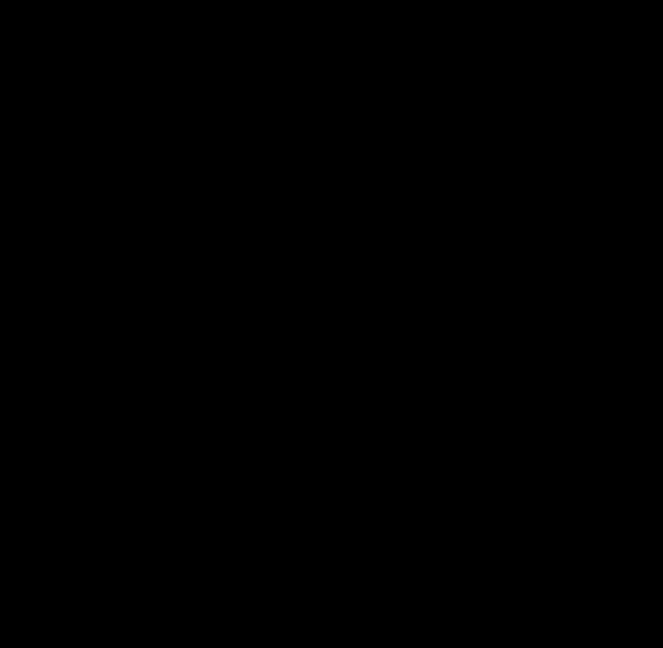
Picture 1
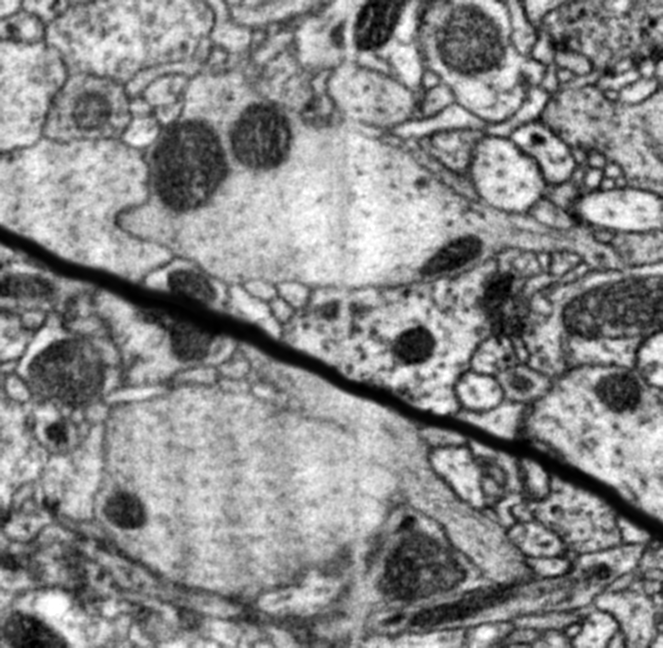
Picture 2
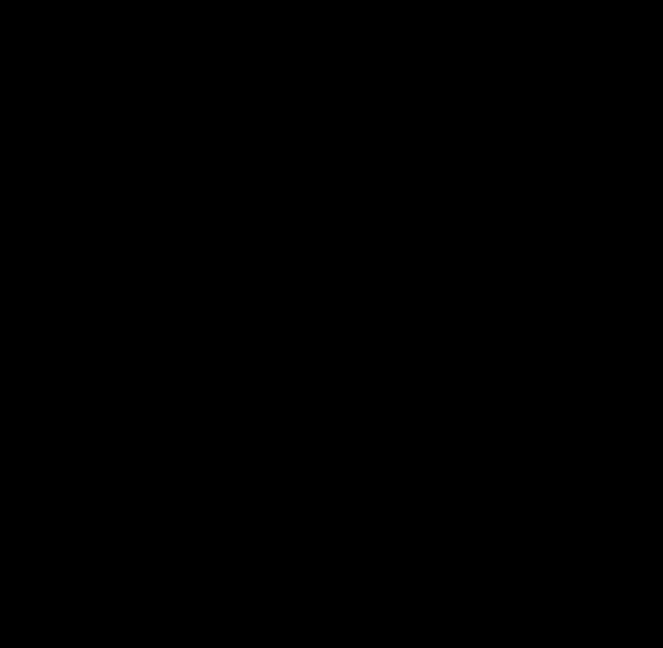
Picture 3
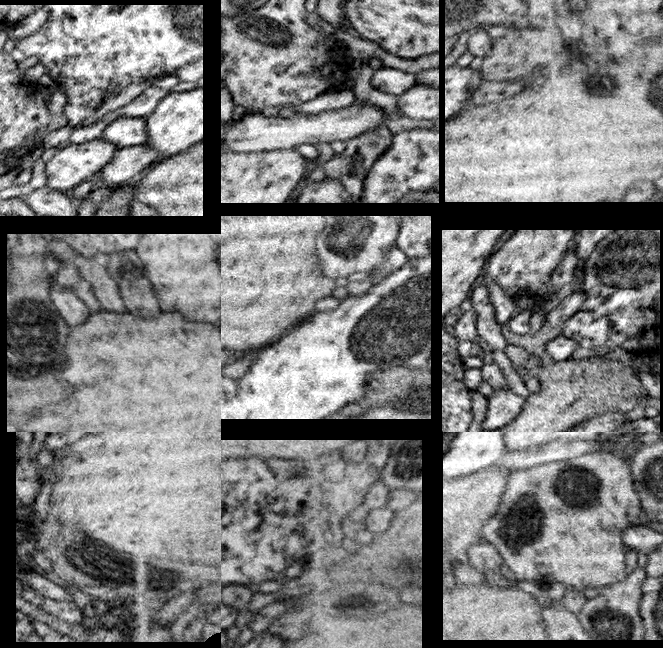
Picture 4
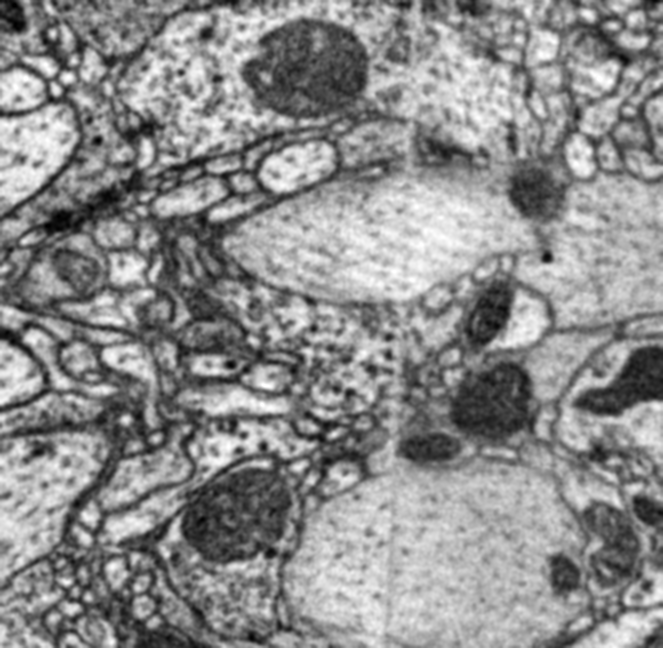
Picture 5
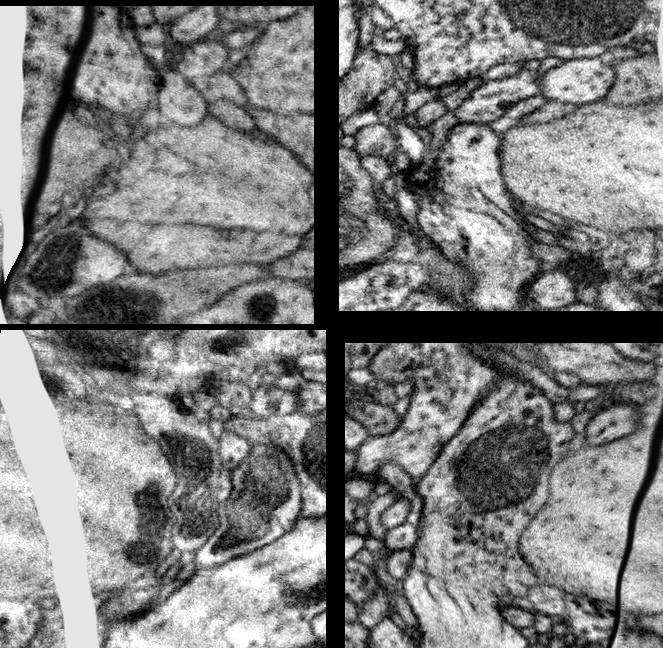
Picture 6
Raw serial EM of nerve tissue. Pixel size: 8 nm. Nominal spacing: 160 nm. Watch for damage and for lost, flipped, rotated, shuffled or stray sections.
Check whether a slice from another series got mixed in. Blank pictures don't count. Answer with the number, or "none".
none

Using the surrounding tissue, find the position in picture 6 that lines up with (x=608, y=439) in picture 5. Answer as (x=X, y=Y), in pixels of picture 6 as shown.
(x=215, y=384)

